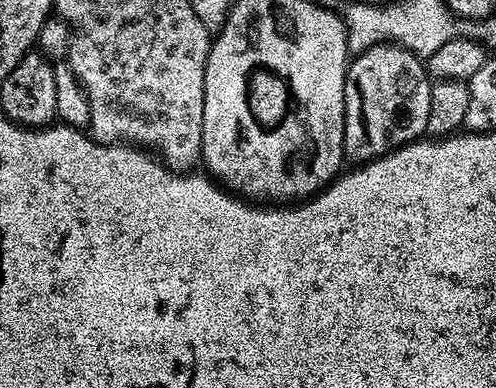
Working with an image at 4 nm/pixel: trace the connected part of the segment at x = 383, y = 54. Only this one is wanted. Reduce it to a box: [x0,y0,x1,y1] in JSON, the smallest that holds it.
[343,42,433,163]

